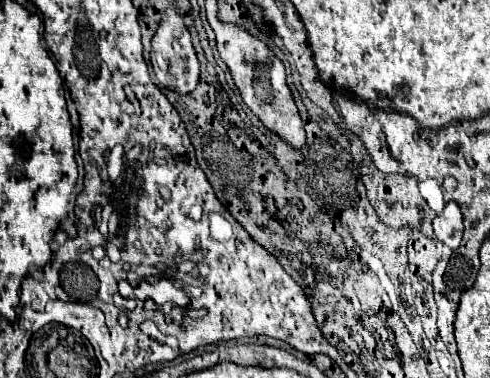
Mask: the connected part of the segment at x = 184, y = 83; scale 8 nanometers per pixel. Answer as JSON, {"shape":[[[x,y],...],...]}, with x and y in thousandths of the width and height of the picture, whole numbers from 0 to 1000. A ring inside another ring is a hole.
{"shape":[[[345,21],[337,32],[337,42],[324,63],[324,79],[312,95],[308,169],[312,169],[312,190],[316,190],[320,212],[329,217],[329,228],[337,228],[345,238],[357,238],[365,249],[382,249],[382,243],[398,238],[398,228],[406,217],[406,164],[402,164],[398,127],[390,116],[390,95],[386,95],[382,74],[373,69],[369,42],[353,21]]]}

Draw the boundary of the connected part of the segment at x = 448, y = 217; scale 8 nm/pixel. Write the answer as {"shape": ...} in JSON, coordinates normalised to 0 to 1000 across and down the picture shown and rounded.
{"shape":[[[912,534],[904,561],[884,582],[888,624],[920,661],[933,661],[945,630],[945,571],[929,534]]]}

